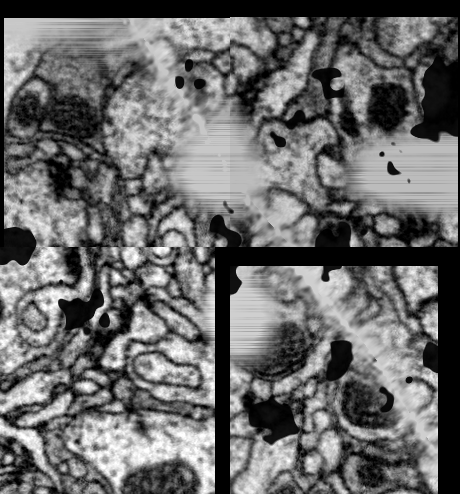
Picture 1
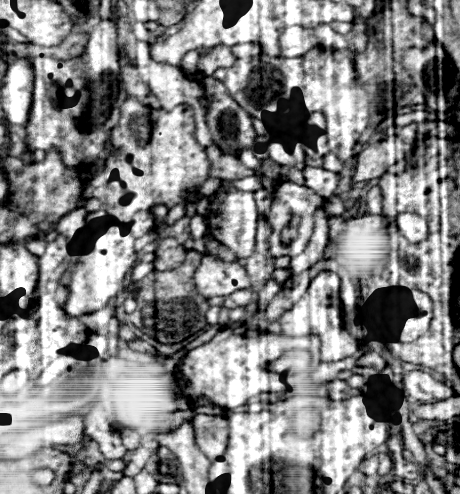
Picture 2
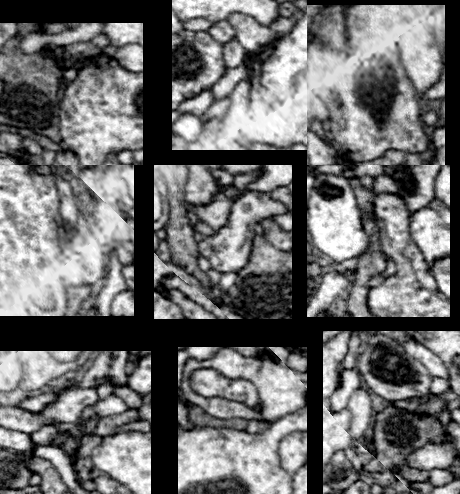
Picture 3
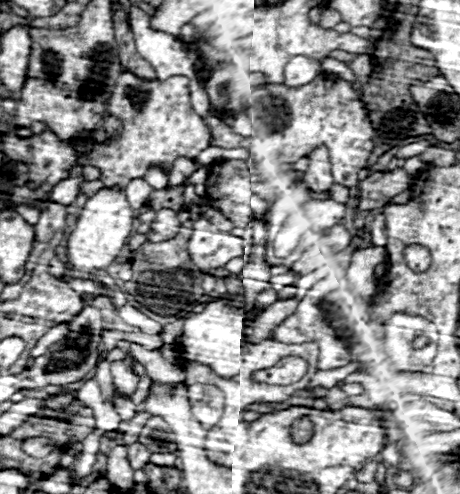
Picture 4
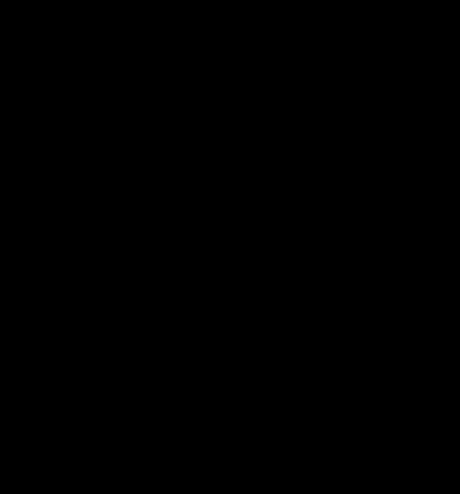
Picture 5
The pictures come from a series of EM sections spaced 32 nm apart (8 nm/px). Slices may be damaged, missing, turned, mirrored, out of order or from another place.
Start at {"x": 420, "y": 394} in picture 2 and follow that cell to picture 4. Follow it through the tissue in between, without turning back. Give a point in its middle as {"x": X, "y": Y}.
{"x": 418, "y": 416}

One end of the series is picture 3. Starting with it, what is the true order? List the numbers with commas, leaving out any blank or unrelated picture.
3, 1, 4, 2

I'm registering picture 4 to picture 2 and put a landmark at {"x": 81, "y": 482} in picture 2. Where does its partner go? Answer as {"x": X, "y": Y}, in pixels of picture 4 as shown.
{"x": 76, "y": 452}

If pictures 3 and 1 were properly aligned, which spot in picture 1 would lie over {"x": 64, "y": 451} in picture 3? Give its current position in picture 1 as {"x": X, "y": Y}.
{"x": 35, "y": 432}

